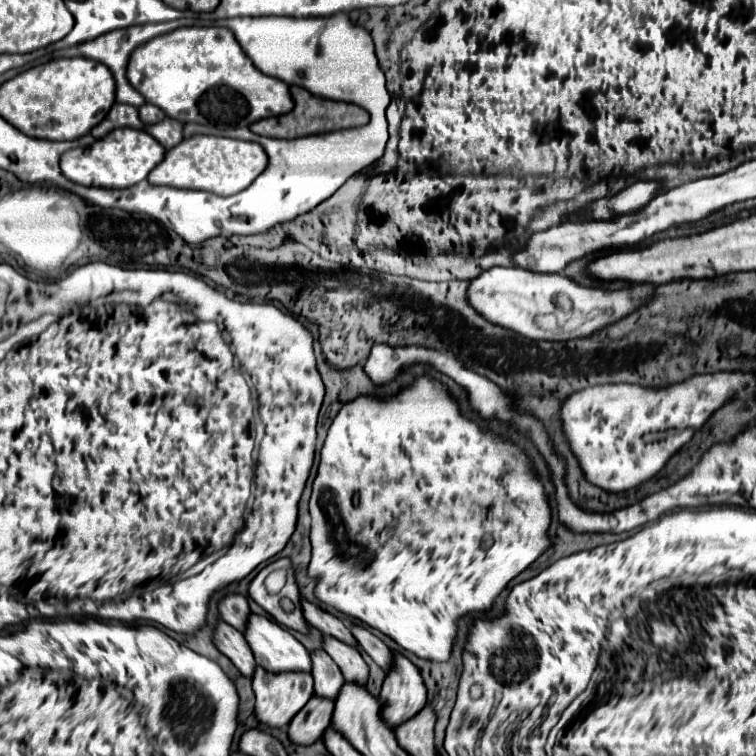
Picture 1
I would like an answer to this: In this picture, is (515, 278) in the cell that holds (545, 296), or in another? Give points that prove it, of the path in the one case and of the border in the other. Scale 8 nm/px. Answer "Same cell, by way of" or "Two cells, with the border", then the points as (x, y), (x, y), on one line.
Same cell, by way of (546, 295)

